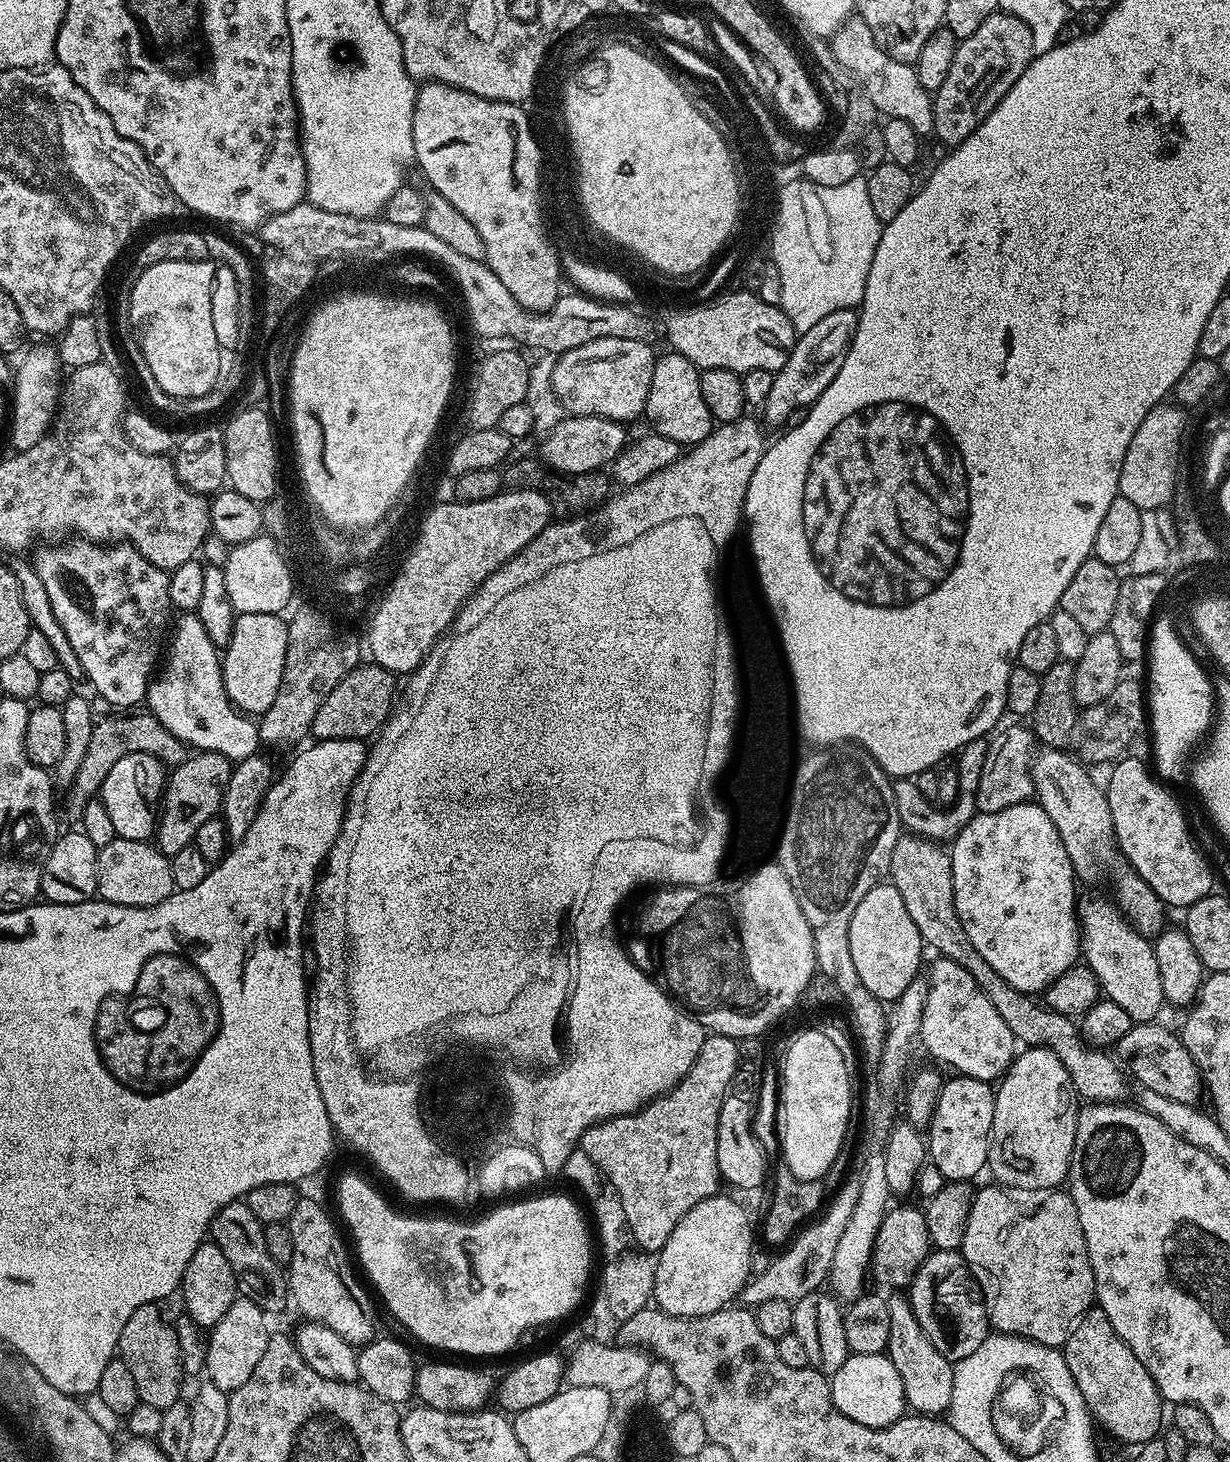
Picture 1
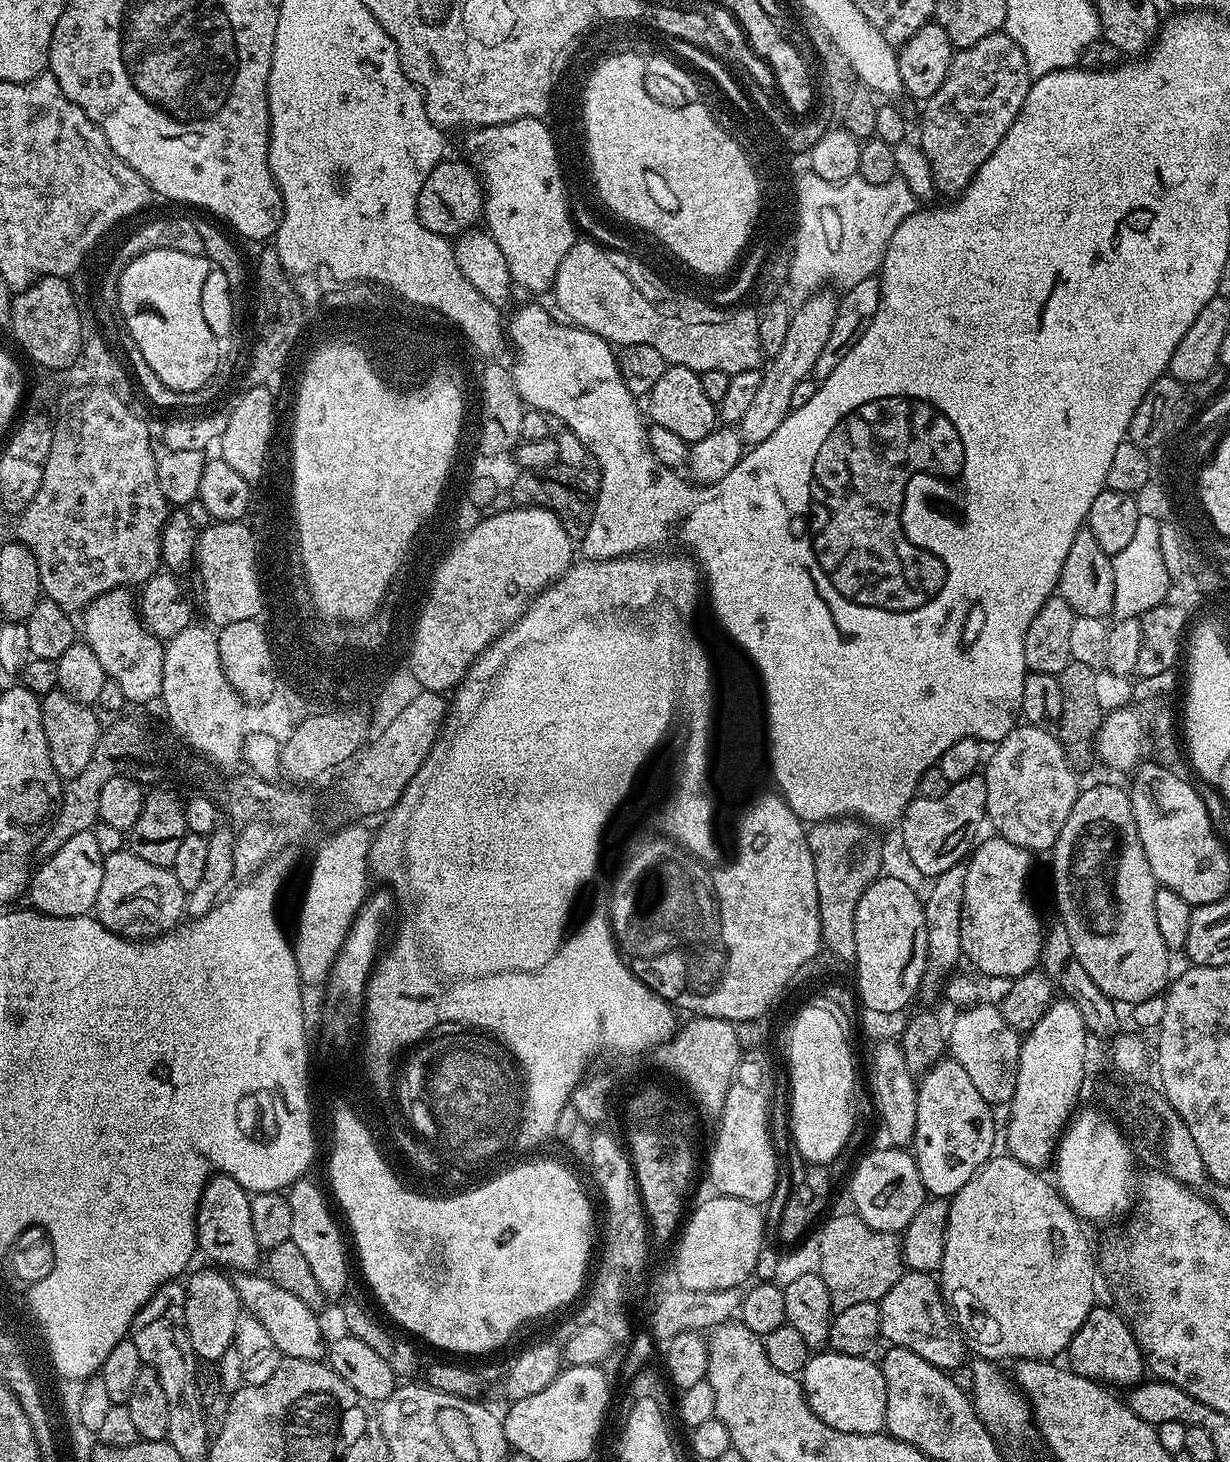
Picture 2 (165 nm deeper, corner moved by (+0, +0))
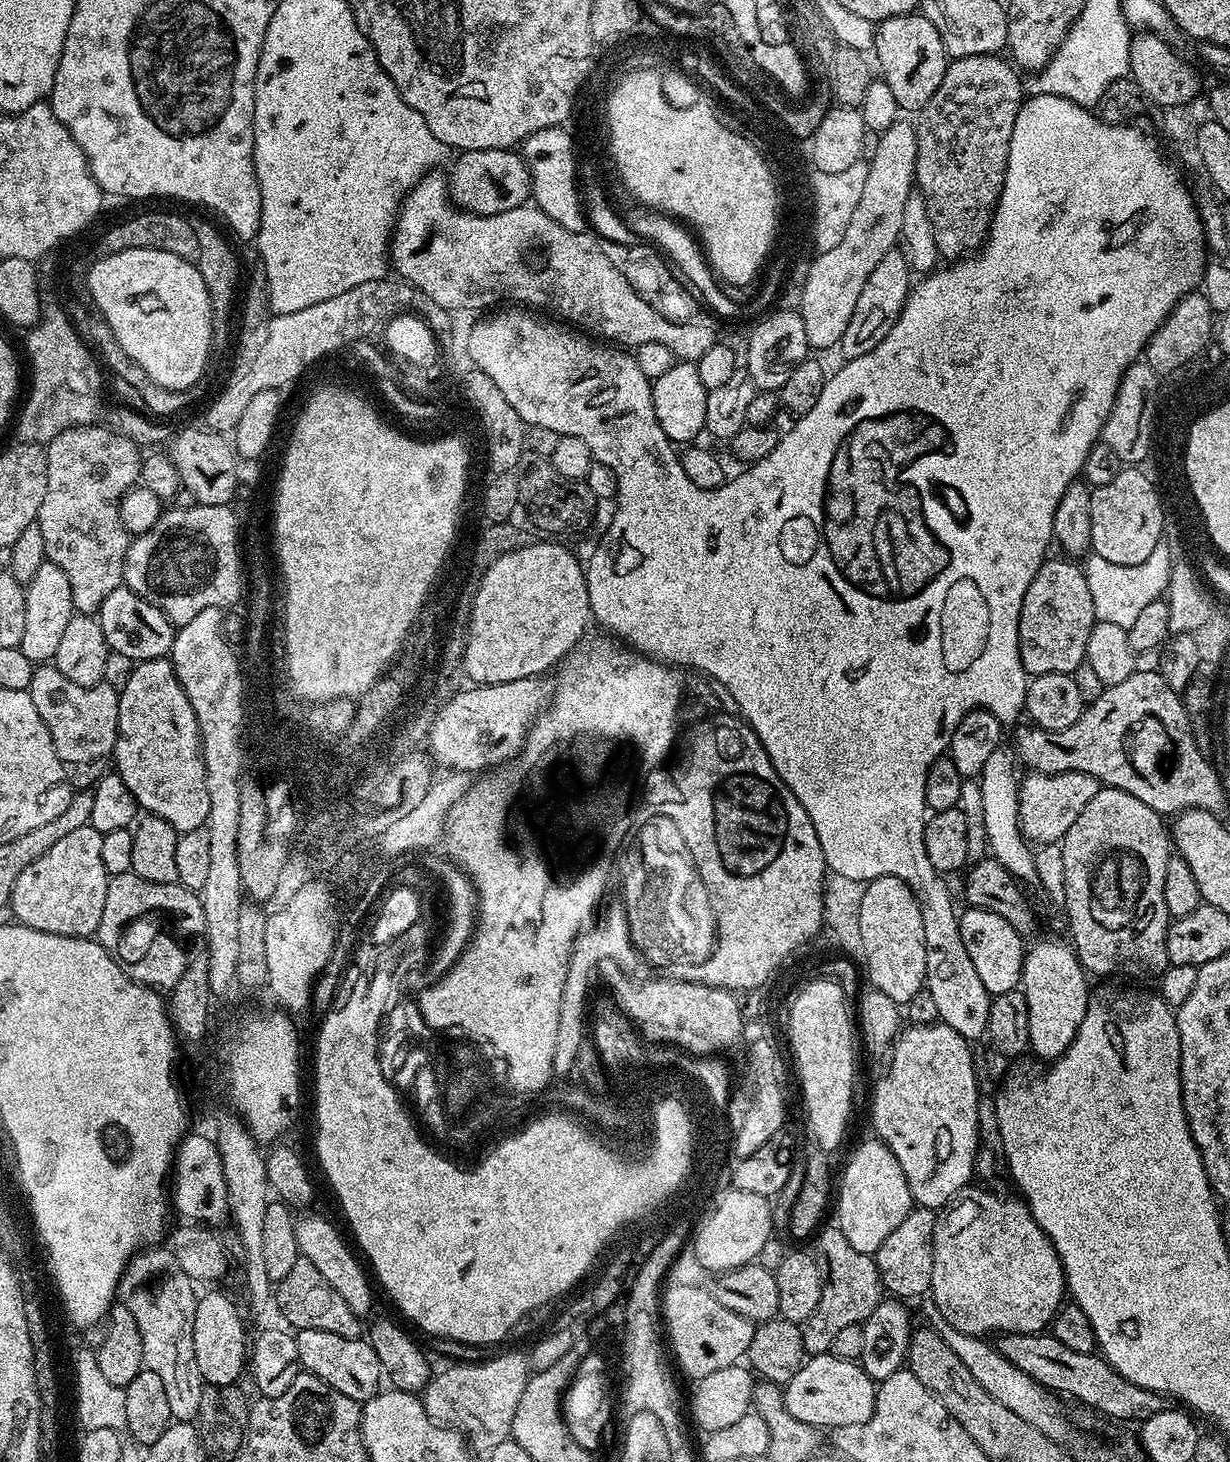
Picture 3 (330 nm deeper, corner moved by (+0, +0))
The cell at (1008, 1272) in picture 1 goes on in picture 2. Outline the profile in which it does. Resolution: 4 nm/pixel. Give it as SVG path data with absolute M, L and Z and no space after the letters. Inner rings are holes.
M1010 1154L1003 1155L989 1156L986 1163L970 1178L970 1182L966 1182L966 1186L962 1186L962 1190L958 1190L955 1196L951 1197L948 1206L948 1225L946 1226L946 1250L942 1254L938 1283L940 1291L944 1293L945 1301L950 1305L956 1326L964 1335L964 1343L979 1359L993 1362L1001 1362L1000 1360L1009 1360L1009 1362L1046 1360L1052 1362L1067 1353L1074 1334L1078 1334L1078 1326L1082 1326L1082 1322L1086 1322L1086 1314L1090 1314L1090 1310L1097 1307L1098 1260L1094 1255L1093 1245L1092 1248L1088 1245L1088 1236L1084 1233L1085 1225L1061 1198L1055 1183L1051 1179L1043 1180L1040 1177L1043 1175L1037 1169L1018 1162Z

